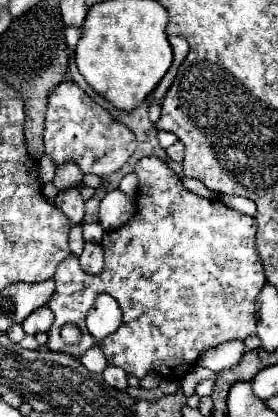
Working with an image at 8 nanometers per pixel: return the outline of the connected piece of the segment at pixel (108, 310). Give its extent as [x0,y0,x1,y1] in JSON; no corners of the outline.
[86,294,122,340]

